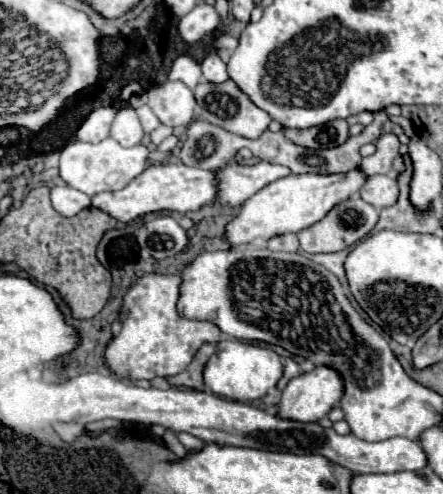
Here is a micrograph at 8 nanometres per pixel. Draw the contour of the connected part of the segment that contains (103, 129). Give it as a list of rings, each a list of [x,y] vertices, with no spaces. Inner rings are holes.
[[[107,106],[107,108],[97,108],[93,110],[87,120],[81,124],[81,128],[77,130],[77,138],[81,142],[101,142],[103,138],[109,136],[109,128],[111,128],[111,122],[117,114],[117,108],[115,106]]]

